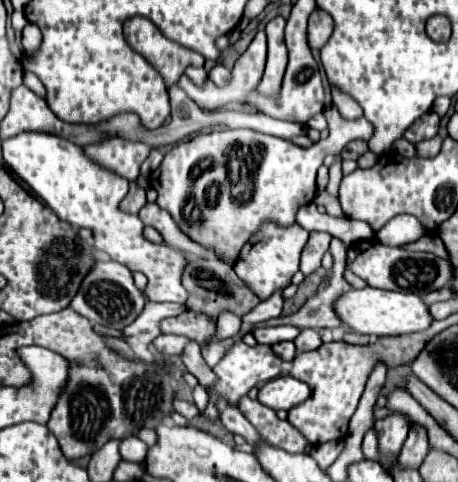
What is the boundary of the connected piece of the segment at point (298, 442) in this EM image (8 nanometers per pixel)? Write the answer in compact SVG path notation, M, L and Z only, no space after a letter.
M248 395L240 397L238 409L246 415L246 419L256 427L260 437L274 447L280 447L288 453L308 453L310 443L296 431L294 425L276 417L276 411L264 407L260 401L250 399Z

